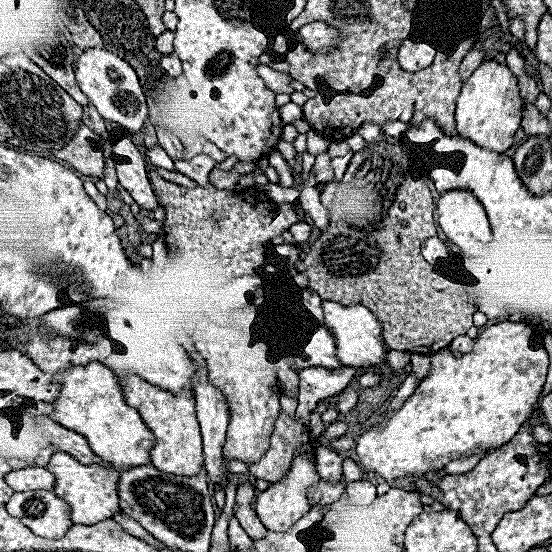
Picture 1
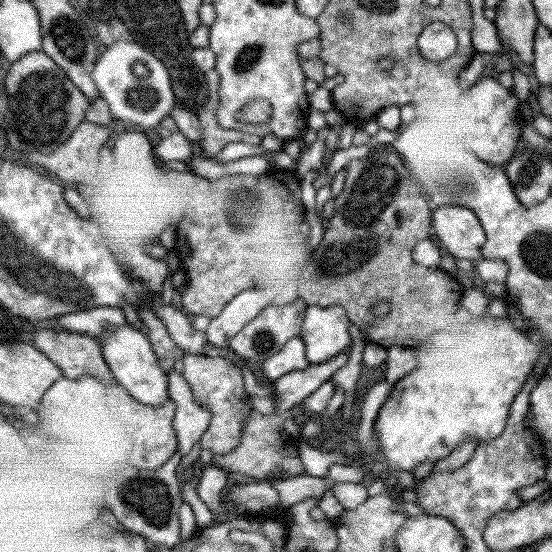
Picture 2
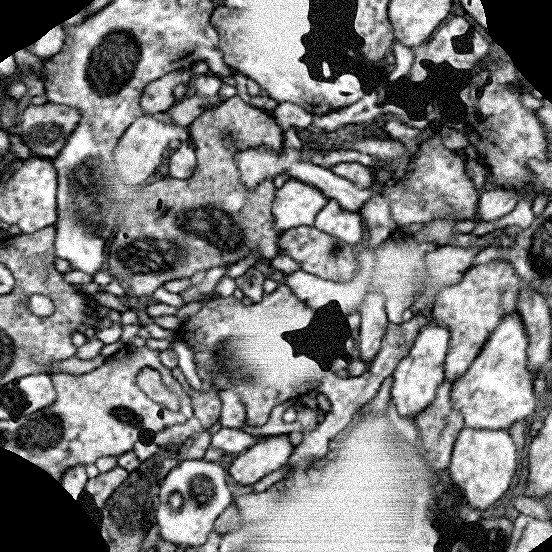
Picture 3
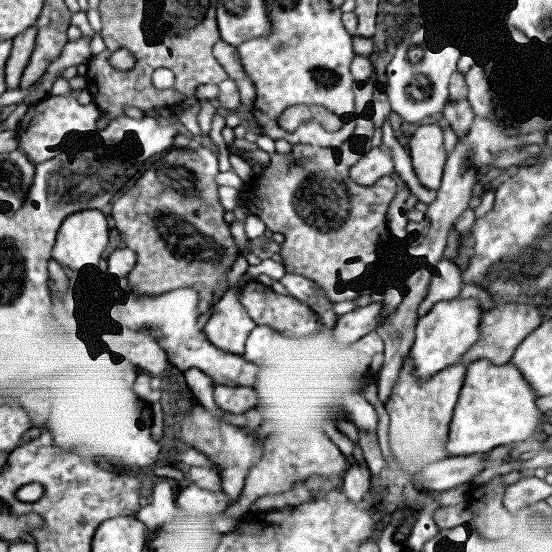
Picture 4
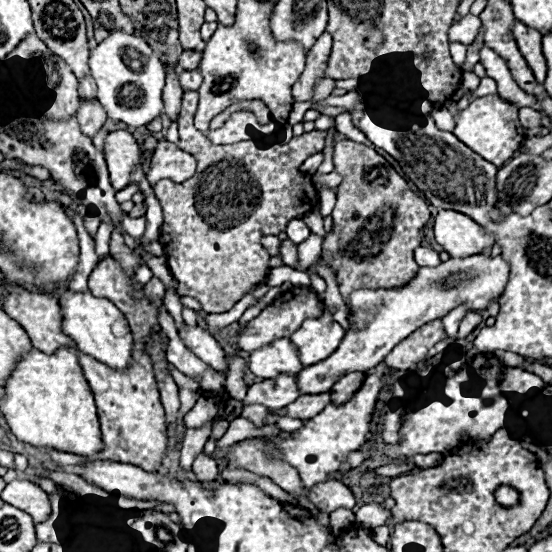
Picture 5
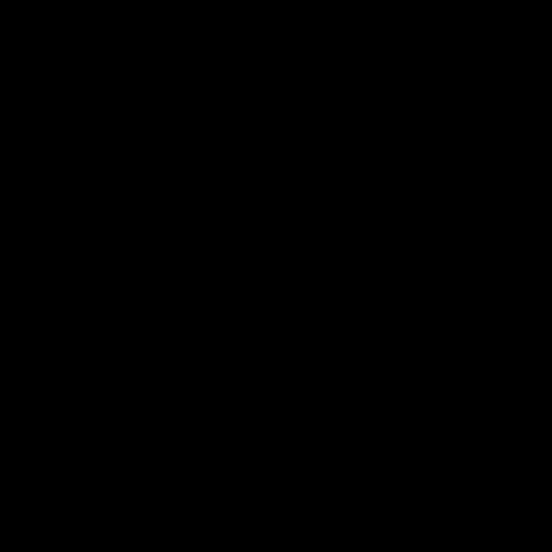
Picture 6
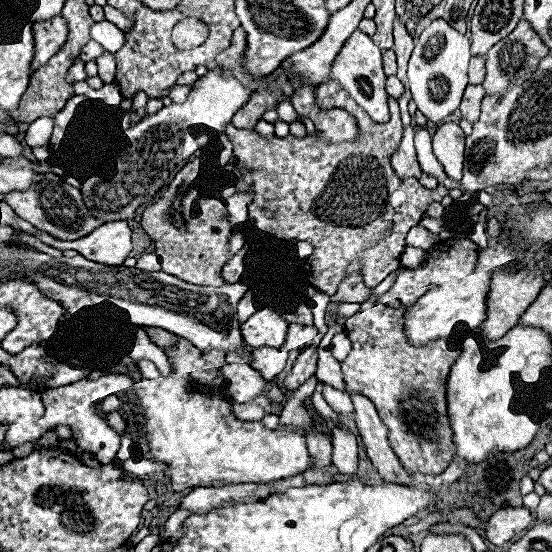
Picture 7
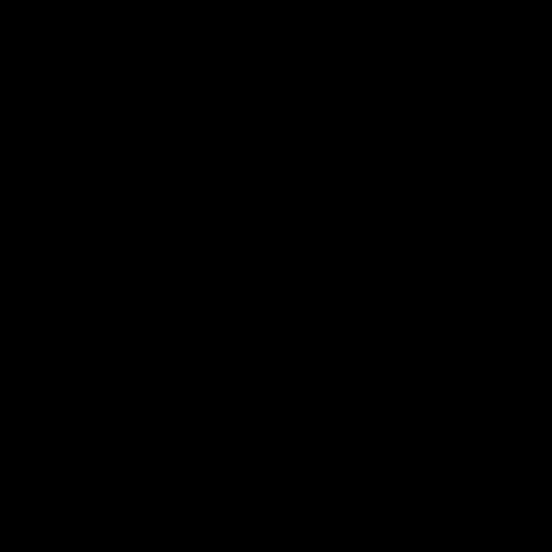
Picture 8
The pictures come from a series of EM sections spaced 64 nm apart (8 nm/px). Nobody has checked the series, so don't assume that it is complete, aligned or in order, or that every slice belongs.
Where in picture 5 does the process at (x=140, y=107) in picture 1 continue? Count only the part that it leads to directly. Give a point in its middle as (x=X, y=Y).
(x=135, y=97)

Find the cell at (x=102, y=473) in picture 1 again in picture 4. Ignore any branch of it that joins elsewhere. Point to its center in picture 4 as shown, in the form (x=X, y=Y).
(x=493, y=522)

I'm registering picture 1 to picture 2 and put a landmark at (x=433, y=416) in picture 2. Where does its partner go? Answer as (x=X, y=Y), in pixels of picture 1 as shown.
(x=447, y=422)

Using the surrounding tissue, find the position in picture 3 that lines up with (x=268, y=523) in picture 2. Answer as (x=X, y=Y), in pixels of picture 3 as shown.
(x=494, y=134)

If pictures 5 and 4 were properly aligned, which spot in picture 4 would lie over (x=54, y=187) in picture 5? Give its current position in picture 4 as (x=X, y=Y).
(x=503, y=178)

